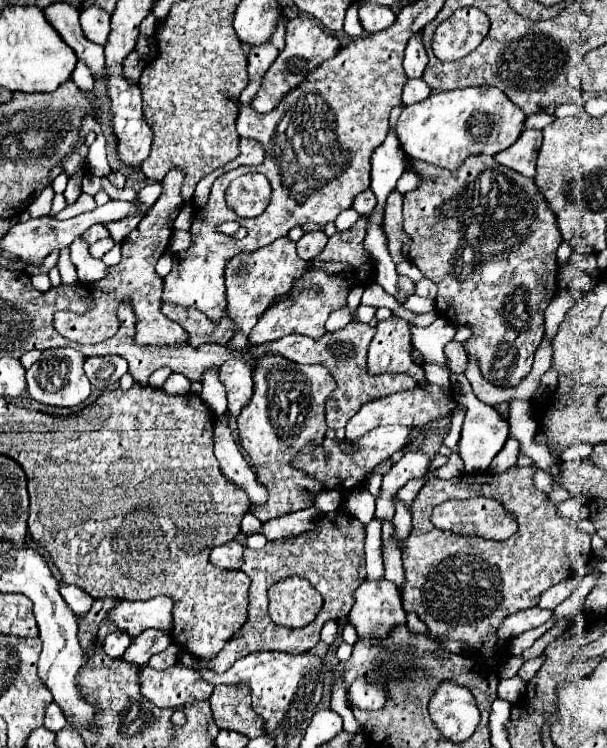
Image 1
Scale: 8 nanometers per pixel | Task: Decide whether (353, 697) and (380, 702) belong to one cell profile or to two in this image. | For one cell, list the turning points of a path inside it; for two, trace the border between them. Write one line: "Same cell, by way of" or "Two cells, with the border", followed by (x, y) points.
Same cell, by way of (362, 700), (371, 696)

